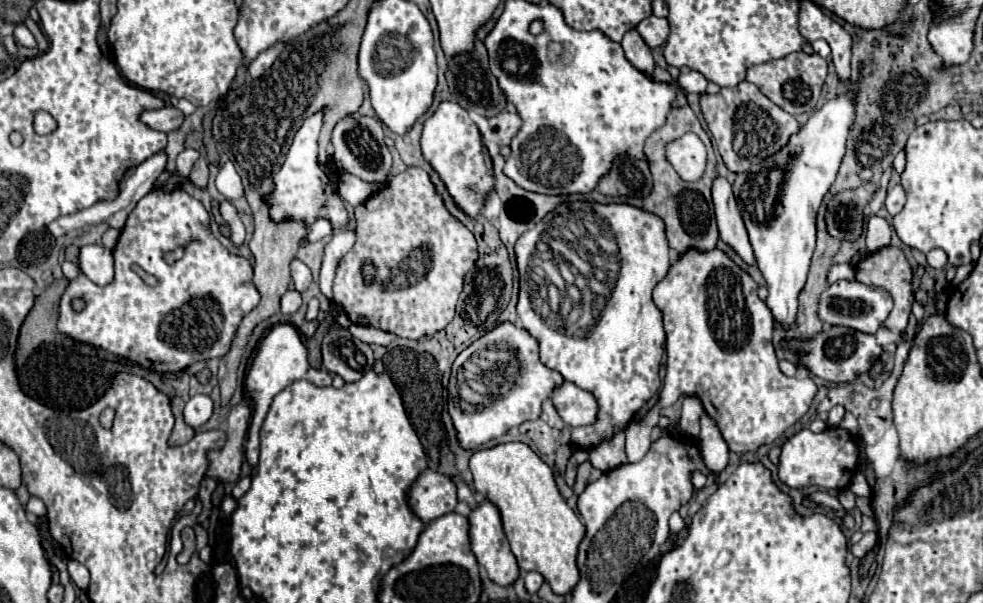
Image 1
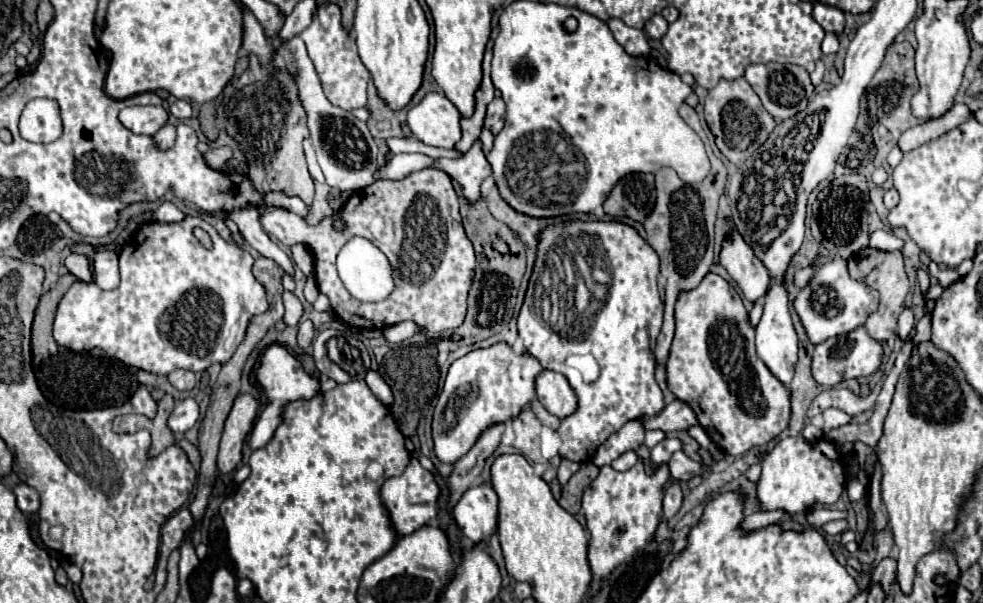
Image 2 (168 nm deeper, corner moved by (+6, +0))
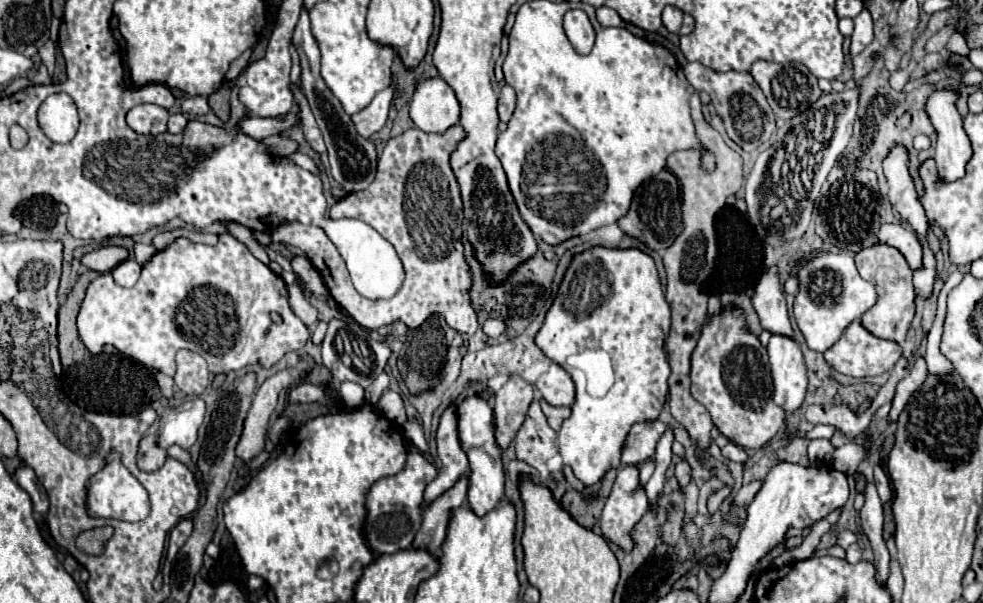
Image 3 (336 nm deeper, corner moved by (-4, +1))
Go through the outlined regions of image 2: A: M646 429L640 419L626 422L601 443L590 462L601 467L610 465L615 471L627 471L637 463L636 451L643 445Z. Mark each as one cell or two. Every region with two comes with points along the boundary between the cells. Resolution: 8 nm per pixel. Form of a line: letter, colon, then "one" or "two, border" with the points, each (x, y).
A: two, border (636, 450), (627, 449), (610, 465)

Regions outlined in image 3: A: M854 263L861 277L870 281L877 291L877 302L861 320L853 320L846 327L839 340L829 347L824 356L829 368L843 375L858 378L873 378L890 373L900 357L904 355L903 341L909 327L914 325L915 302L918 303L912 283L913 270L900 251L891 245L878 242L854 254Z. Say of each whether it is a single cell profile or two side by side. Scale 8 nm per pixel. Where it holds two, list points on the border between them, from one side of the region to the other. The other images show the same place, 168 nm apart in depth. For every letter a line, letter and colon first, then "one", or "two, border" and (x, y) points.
A: two, border (860, 320), (860, 324), (877, 337), (894, 340), (901, 345)

